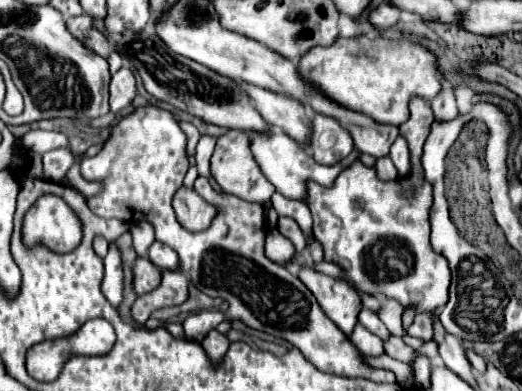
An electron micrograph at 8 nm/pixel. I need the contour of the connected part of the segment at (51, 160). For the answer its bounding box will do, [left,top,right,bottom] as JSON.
[43,148,75,182]

